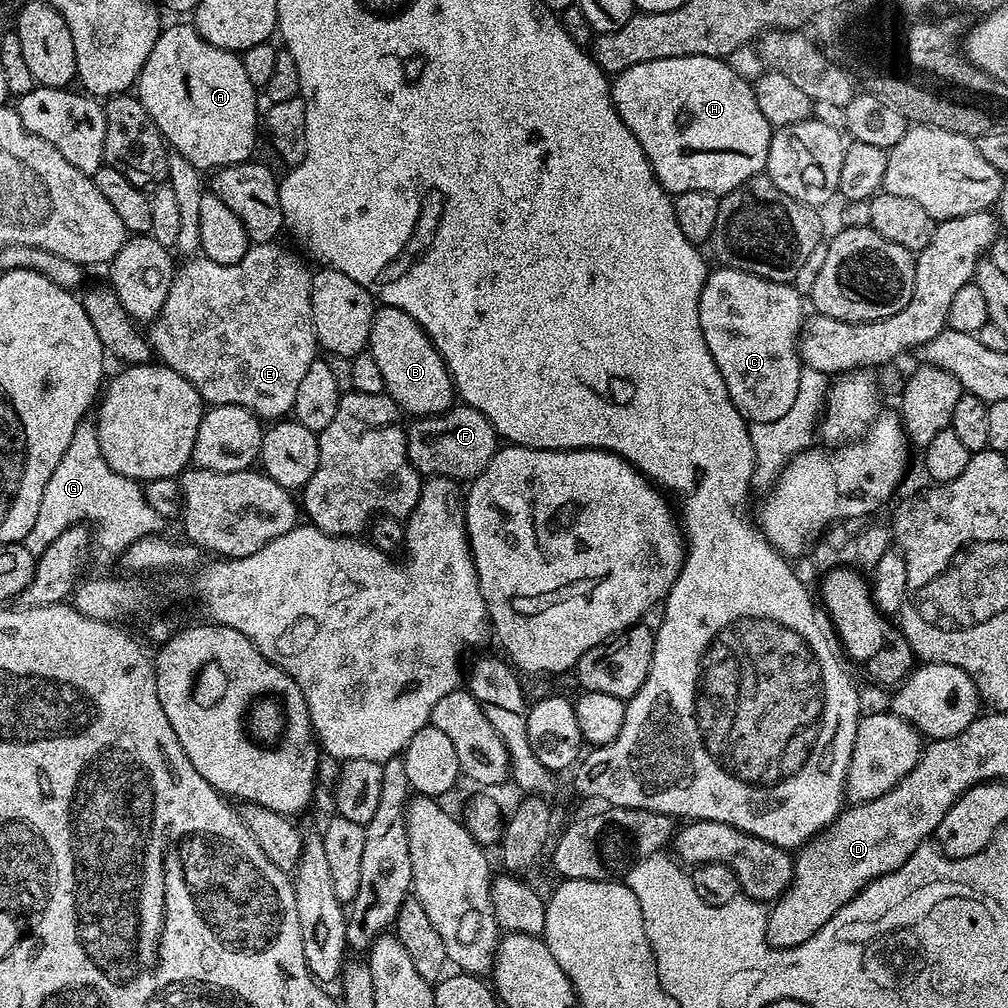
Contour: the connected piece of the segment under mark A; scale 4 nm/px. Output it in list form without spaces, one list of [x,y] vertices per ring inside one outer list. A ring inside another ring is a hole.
[[[191,23],[172,24],[169,28],[167,25],[161,31],[158,42],[154,42],[154,50],[150,50],[150,58],[146,58],[142,66],[134,85],[134,92],[139,96],[142,106],[146,106],[146,114],[150,114],[154,126],[158,126],[171,151],[182,154],[182,158],[186,158],[186,162],[190,162],[196,168],[215,170],[253,159],[256,128],[258,132],[258,89],[250,82],[237,53],[227,52],[206,42],[196,33]]]

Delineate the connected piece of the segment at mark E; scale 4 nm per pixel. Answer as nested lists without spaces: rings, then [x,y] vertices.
[[[280,242],[252,244],[246,255],[233,264],[219,264],[200,254],[195,258],[187,259],[182,268],[177,267],[175,269],[172,285],[166,294],[166,302],[162,302],[162,310],[156,315],[156,319],[151,321],[149,328],[152,329],[147,329],[146,336],[151,343],[153,353],[159,357],[167,368],[172,368],[178,374],[182,374],[182,378],[190,381],[198,390],[198,394],[204,399],[205,405],[233,404],[234,406],[242,406],[259,416],[261,421],[264,422],[275,422],[291,413],[294,398],[298,394],[298,385],[302,383],[302,377],[306,375],[306,370],[310,370],[310,366],[318,358],[316,331],[312,321],[313,273],[308,272],[307,266],[303,264],[305,261],[295,251],[293,252],[287,252],[280,245]]]

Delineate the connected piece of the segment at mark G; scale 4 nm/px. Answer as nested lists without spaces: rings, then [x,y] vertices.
[[[81,422],[78,430],[74,430],[74,438],[70,438],[62,462],[54,466],[54,474],[50,474],[50,482],[46,482],[46,490],[42,490],[38,518],[34,518],[34,526],[30,526],[30,534],[26,534],[22,542],[32,556],[41,556],[58,534],[81,522],[87,522],[94,529],[97,545],[116,554],[124,553],[131,544],[138,542],[138,538],[157,535],[162,525],[162,518],[154,506],[146,502],[143,487],[110,470],[106,458],[102,458],[96,426],[92,422]]]

